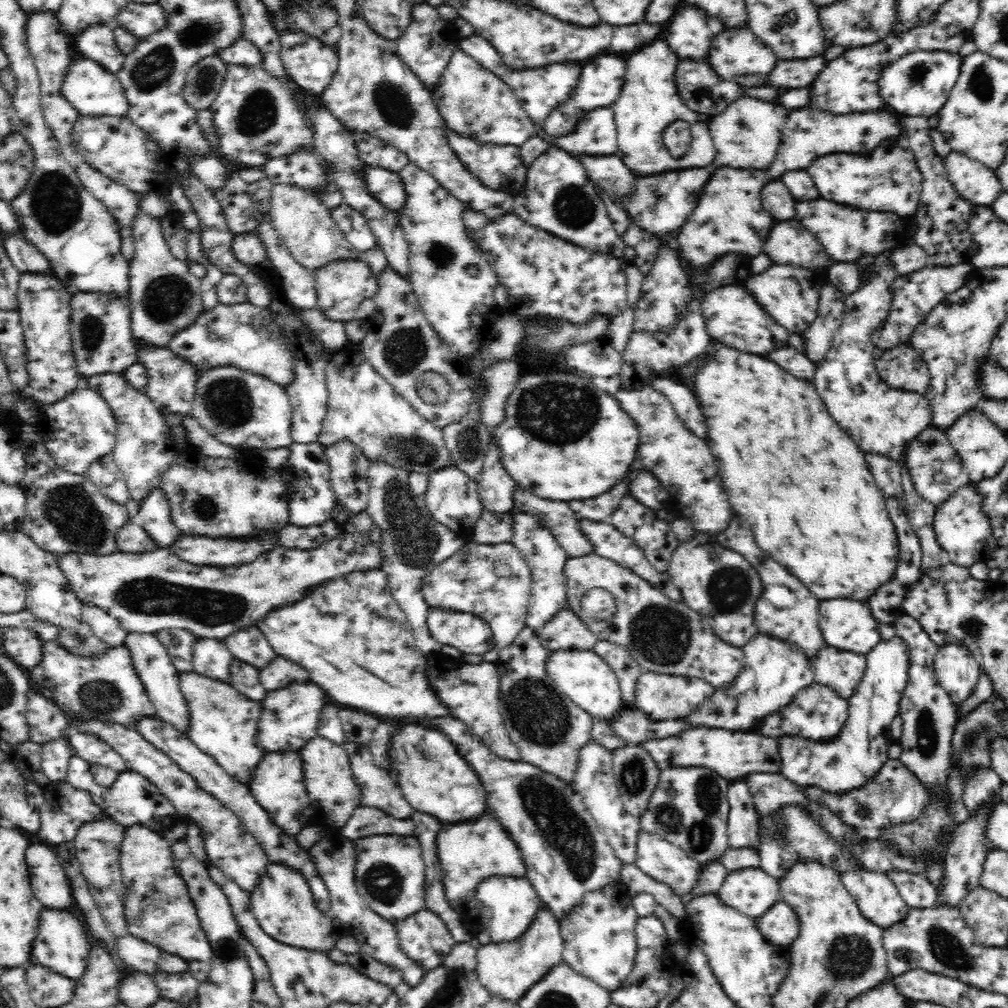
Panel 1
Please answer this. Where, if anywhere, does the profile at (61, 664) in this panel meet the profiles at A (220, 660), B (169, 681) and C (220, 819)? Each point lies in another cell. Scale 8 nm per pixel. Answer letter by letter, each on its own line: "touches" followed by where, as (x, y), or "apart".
A: apart
B: touches (139, 679)
C: touches (101, 721)

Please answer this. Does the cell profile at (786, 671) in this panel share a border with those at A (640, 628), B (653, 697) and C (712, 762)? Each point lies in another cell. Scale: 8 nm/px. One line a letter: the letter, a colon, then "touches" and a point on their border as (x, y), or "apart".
A: touches (744, 656)
B: touches (702, 704)
C: touches (724, 728)

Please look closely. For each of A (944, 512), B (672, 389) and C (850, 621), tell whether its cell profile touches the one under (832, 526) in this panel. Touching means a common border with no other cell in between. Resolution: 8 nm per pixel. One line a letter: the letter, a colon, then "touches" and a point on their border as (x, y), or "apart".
A: apart
B: touches (702, 411)
C: touches (844, 598)

